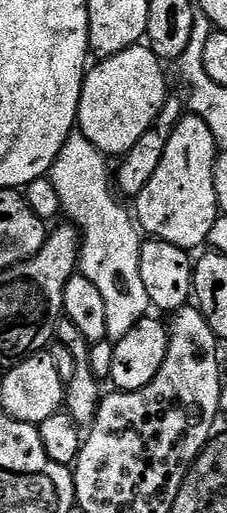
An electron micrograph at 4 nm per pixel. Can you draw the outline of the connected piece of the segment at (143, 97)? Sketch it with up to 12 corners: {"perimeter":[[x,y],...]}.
{"perimeter":[[146,44],[96,61],[83,80],[78,133],[127,155],[167,102]]}

